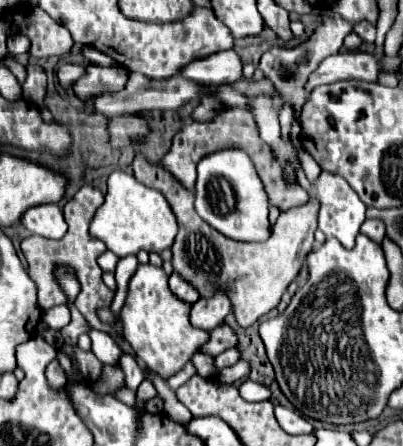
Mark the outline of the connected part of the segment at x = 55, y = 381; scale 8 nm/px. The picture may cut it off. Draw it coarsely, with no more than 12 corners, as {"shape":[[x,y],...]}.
{"shape":[[59,360],[47,366],[49,386],[59,390],[67,384]]}

